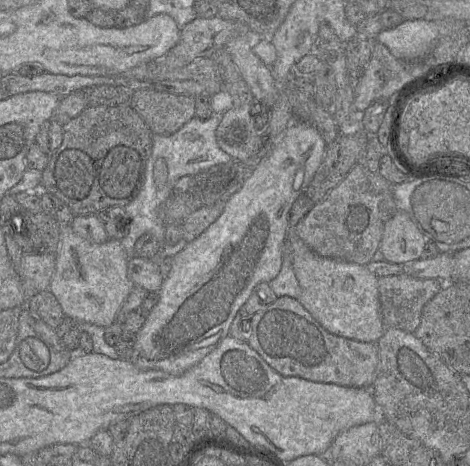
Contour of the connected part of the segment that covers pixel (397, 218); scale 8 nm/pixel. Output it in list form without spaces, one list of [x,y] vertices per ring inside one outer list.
[[[397,210],[384,226],[378,250],[383,254],[385,261],[403,264],[408,261],[420,259],[427,242],[432,241],[422,235],[409,215],[403,210]]]

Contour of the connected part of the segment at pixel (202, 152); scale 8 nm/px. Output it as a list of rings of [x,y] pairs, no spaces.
[[[214,112],[208,119],[194,117],[174,134],[152,134],[152,151],[146,164],[145,181],[138,195],[124,206],[131,222],[128,234],[120,242],[129,259],[136,256],[136,241],[145,233],[153,235],[160,246],[165,243],[166,224],[161,218],[161,207],[172,195],[174,184],[180,177],[195,176],[212,166],[232,160],[216,140],[216,129],[222,116],[223,114]]]

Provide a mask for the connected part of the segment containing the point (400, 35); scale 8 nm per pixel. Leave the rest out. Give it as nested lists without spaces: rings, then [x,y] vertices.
[[[425,19],[405,20],[392,29],[383,29],[376,42],[385,45],[397,58],[416,61],[427,56],[439,36],[436,21]]]

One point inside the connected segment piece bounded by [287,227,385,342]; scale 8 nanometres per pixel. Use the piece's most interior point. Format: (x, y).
(343, 297)

